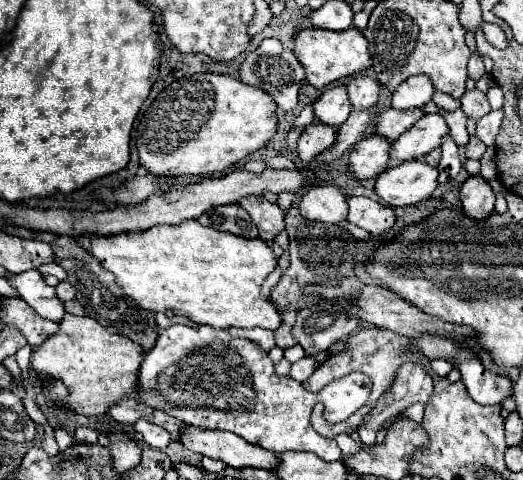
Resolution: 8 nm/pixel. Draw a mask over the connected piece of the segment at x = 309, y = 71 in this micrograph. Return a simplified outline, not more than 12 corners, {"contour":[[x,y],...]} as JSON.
{"contour":[[358,28],[300,30],[294,54],[314,88],[372,64]]}

